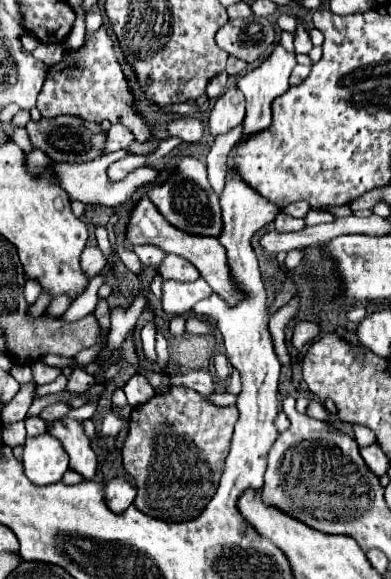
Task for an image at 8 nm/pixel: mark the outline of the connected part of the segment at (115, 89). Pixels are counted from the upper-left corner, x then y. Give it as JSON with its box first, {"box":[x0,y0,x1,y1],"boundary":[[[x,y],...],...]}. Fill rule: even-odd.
{"box":[37,26,153,142],"boundary":[[[101,26],[93,36],[85,38],[85,44],[79,50],[65,54],[59,64],[49,68],[47,80],[37,100],[37,108],[43,118],[73,114],[91,122],[101,122],[101,120],[109,120],[111,124],[119,122],[127,126],[139,142],[145,142],[153,132],[129,108],[131,102],[133,102],[133,96],[127,88],[121,66],[113,54],[113,40],[107,34],[107,30]]]}

